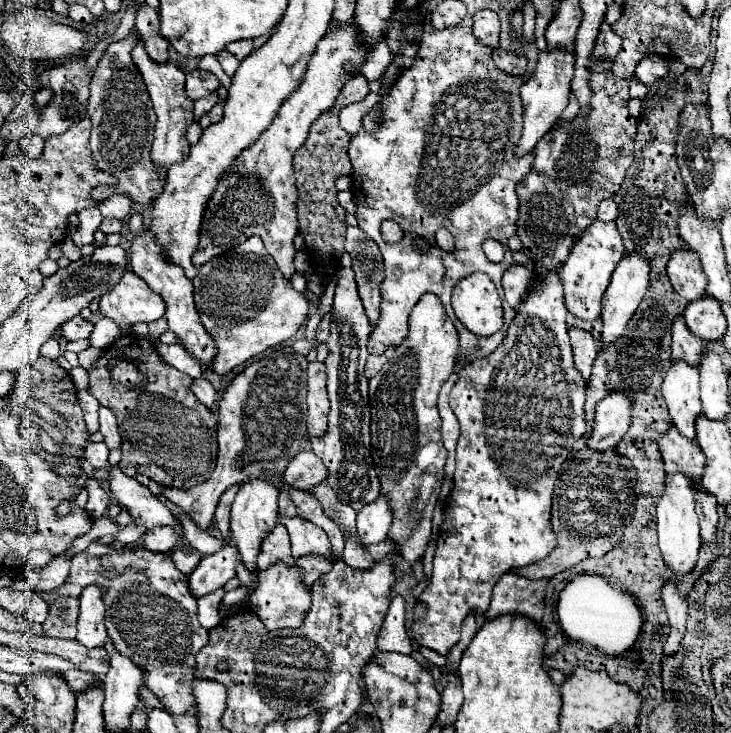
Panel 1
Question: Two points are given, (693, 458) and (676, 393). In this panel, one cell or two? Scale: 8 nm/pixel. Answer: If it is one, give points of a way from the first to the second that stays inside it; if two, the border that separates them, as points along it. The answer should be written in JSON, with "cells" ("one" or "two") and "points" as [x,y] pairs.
{"cells":"two","points":[[671,423],[674,424],[674,426],[676,426],[676,428],[684,436],[695,439]]}

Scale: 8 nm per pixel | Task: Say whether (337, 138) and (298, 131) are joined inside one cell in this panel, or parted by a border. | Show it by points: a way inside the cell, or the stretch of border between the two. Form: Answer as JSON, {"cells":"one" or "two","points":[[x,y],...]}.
{"cells":"two","points":[[297,187],[293,169],[294,154],[308,139],[312,124],[322,113],[334,105],[345,84]]}

